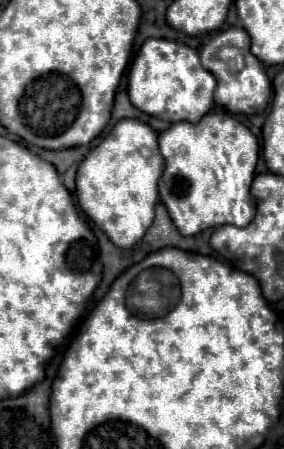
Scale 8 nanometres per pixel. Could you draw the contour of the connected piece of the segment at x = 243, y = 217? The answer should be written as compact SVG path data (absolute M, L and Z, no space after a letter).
M213 111L197 123L173 123L159 133L159 153L165 159L159 197L181 235L195 235L227 223L245 227L253 221L255 201L249 189L259 157L259 143L235 117Z

